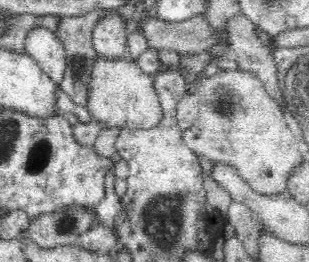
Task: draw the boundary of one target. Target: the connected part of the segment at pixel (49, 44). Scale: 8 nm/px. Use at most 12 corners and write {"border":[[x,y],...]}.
{"border":[[31,28],[22,50],[58,84],[67,54],[54,31]]}

